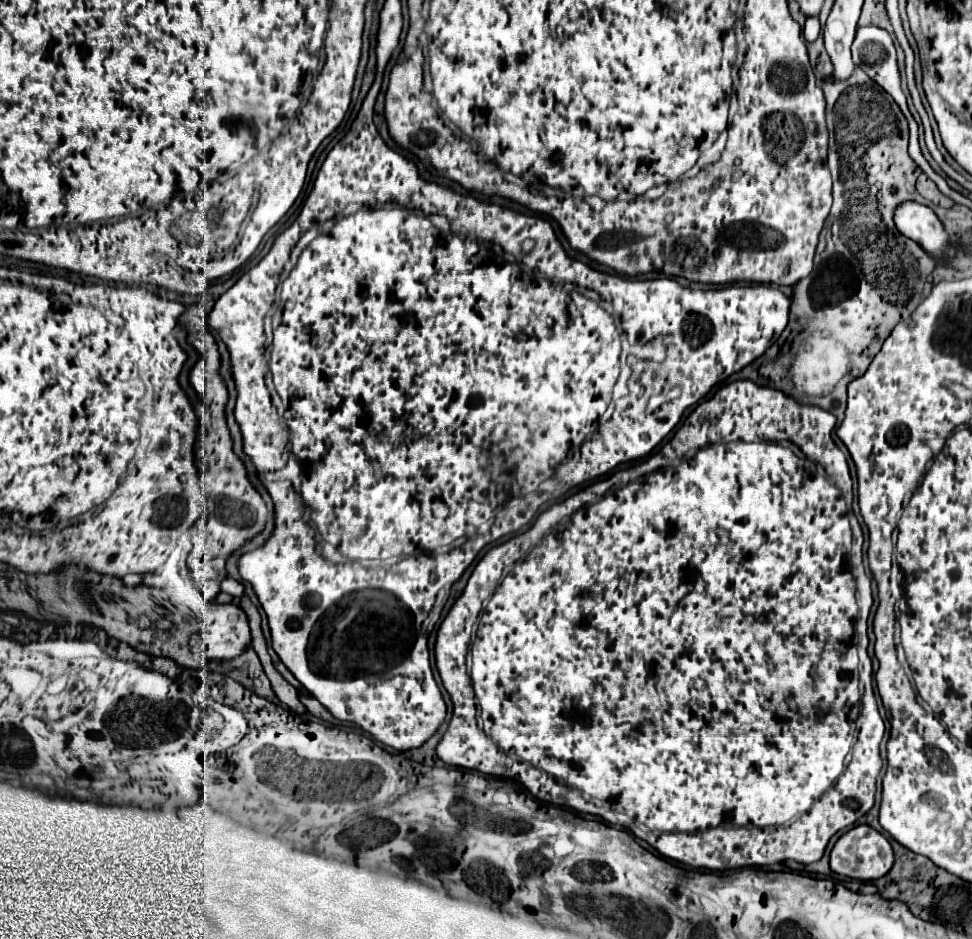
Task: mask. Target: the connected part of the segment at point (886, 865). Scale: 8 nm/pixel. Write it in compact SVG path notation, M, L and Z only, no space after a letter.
M859 824L845 832L831 850L831 870L841 876L857 878L857 880L877 880L885 876L893 866L893 848L887 838L867 824Z

